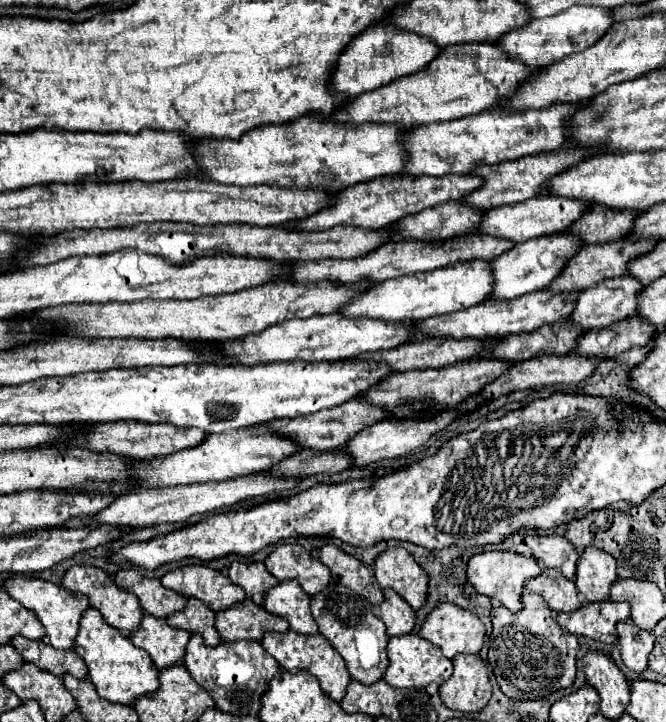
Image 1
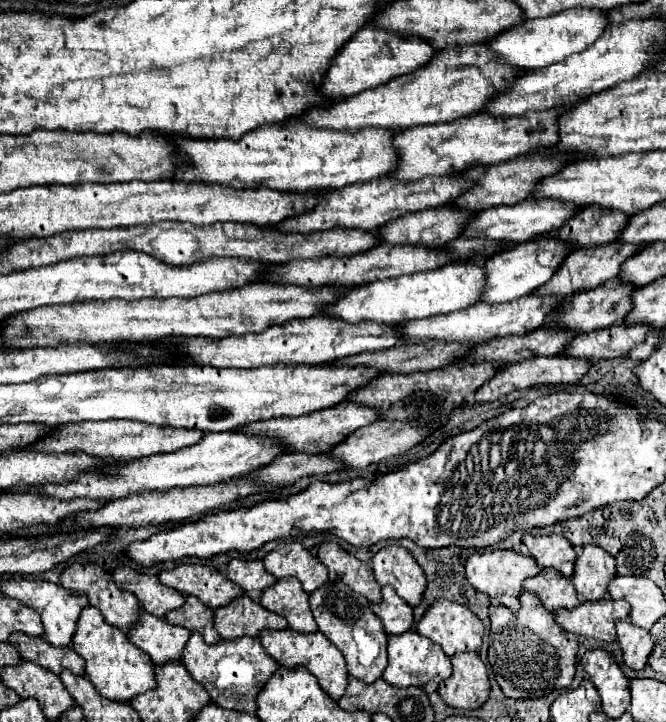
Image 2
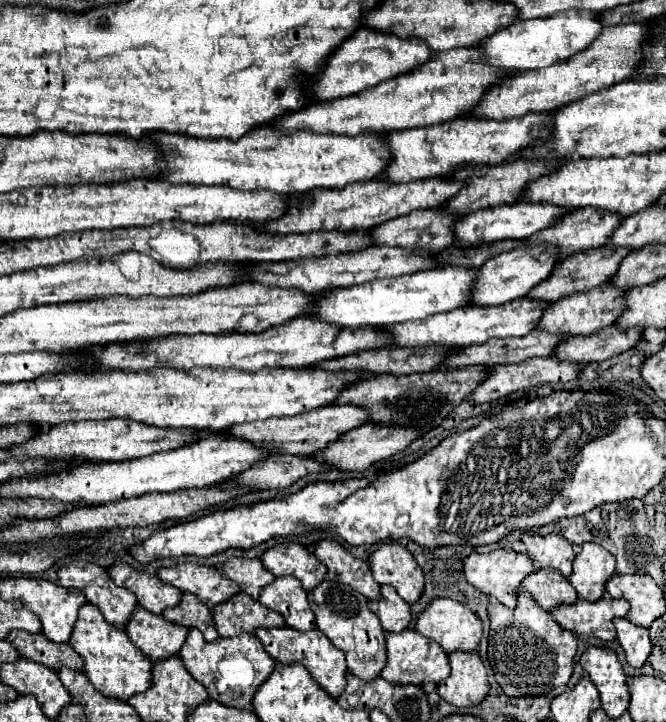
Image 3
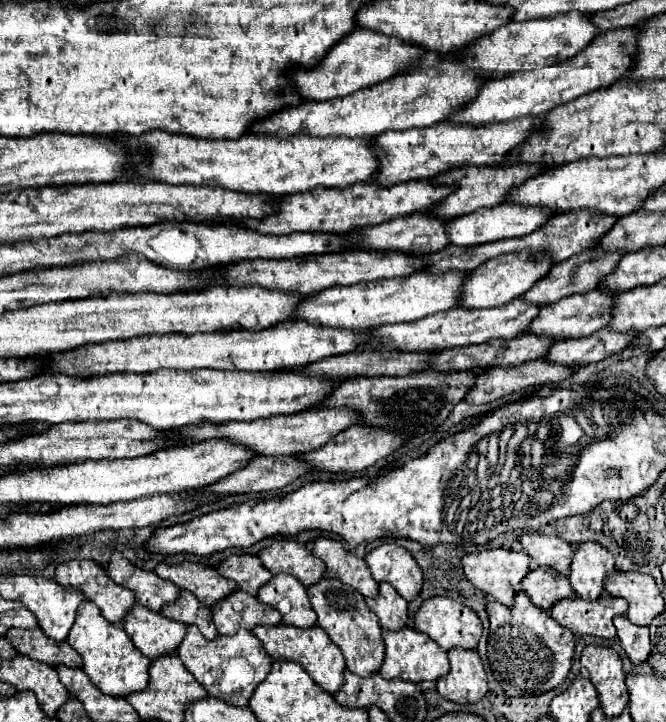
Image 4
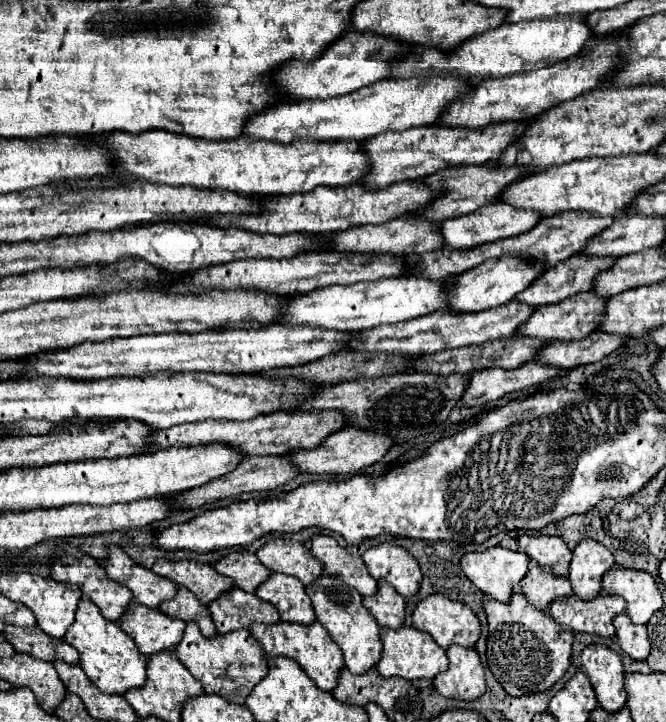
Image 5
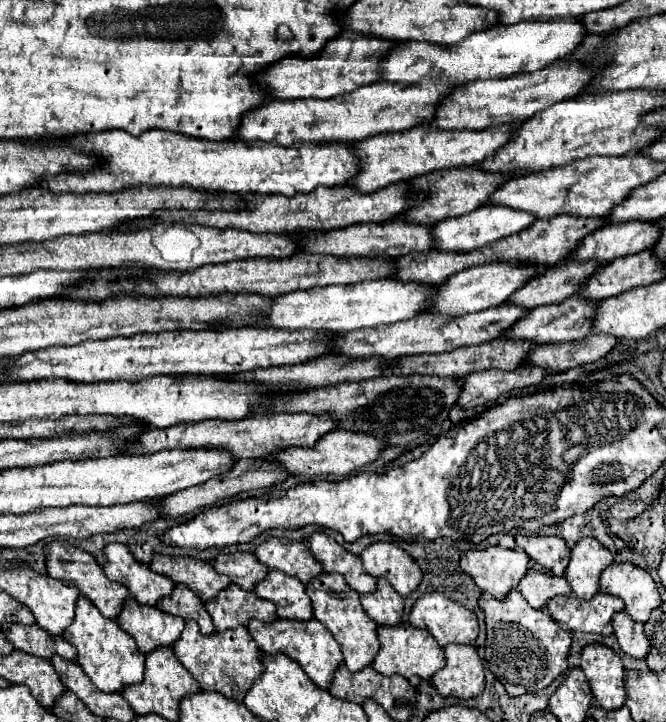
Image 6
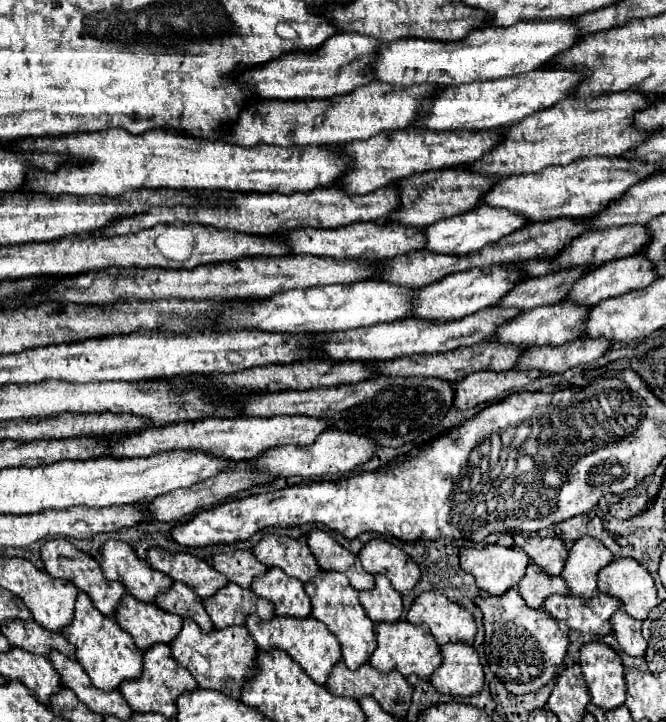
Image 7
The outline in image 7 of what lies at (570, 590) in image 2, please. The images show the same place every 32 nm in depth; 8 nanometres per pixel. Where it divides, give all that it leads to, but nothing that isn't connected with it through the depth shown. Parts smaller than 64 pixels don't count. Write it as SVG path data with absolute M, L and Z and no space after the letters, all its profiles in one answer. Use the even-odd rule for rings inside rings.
M530 564L518 584L518 592L530 608L540 608L550 594L568 594L568 588L560 576L548 576L536 564Z

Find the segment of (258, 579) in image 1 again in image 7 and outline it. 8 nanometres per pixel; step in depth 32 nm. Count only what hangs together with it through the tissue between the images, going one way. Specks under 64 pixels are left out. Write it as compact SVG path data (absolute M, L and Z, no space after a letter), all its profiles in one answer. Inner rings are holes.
M236 550L232 554L220 552L214 554L210 564L224 576L228 576L230 582L236 582L242 588L250 588L252 578L264 574L268 568L254 558L252 552L248 550Z

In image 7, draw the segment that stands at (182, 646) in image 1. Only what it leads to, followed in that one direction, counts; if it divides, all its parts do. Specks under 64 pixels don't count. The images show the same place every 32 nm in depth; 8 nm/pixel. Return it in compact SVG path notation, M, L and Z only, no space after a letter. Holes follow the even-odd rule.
M124 594L114 618L122 630L134 638L140 650L146 650L158 642L170 644L176 638L176 632L182 628L180 616L164 612L156 608L156 604L144 604L130 594Z

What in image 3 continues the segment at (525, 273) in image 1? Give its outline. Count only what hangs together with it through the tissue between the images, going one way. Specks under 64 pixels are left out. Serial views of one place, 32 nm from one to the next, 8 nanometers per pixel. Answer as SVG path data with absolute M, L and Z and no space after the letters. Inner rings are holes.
M528 246L516 248L512 252L504 252L500 256L490 258L476 274L472 284L472 294L468 306L500 306L510 300L522 298L534 288L540 280L546 280L556 264L556 250L552 246Z

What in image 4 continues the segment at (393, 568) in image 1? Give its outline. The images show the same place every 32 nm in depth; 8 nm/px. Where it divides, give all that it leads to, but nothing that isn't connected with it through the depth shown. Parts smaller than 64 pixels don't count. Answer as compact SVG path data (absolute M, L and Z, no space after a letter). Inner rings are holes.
M382 544L364 556L372 578L376 582L388 582L404 600L414 600L422 588L422 570L414 556L396 544Z

